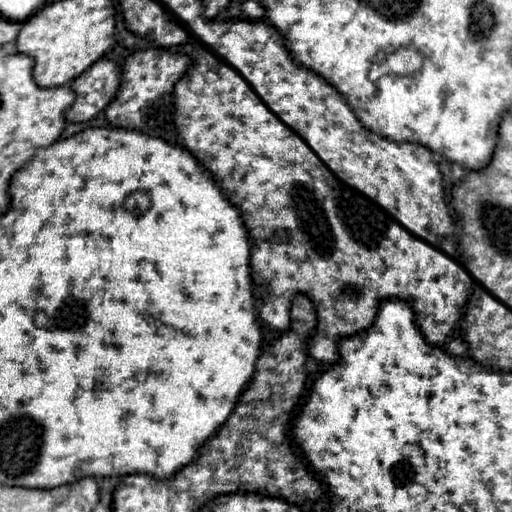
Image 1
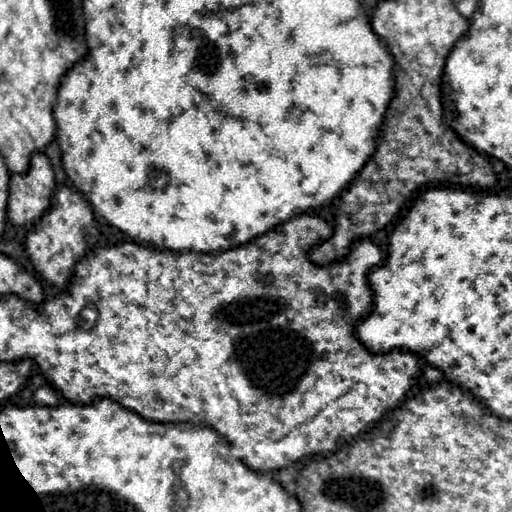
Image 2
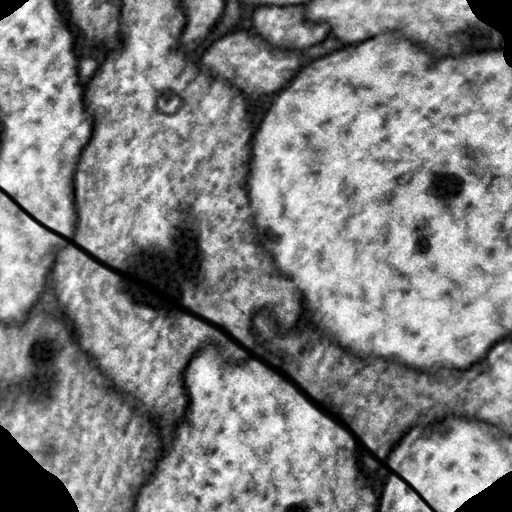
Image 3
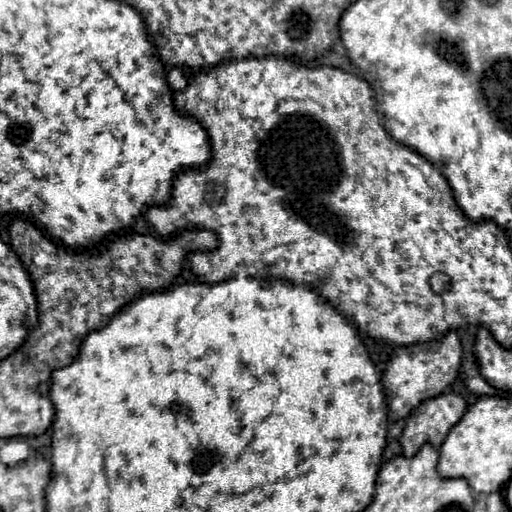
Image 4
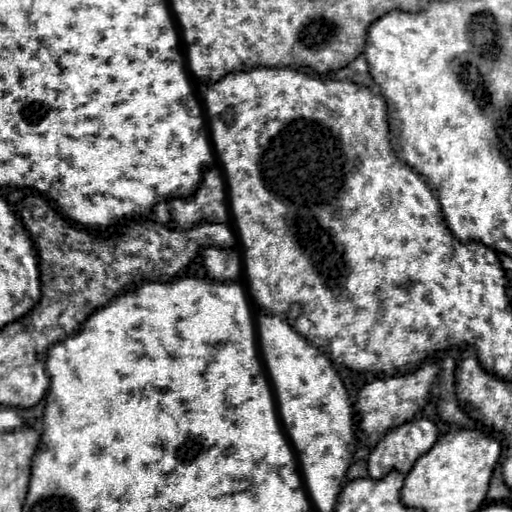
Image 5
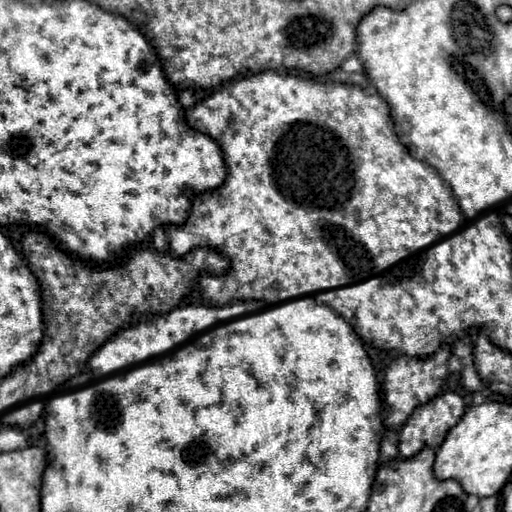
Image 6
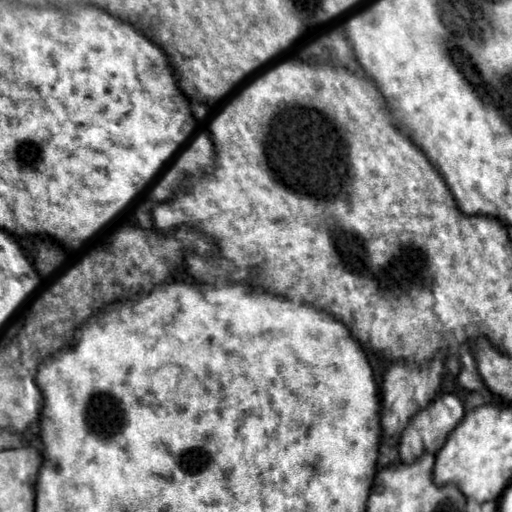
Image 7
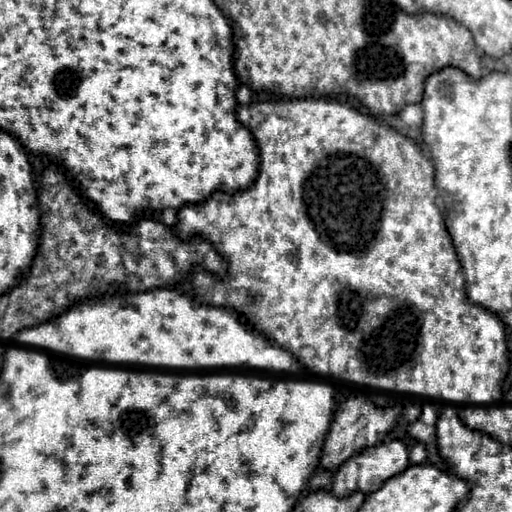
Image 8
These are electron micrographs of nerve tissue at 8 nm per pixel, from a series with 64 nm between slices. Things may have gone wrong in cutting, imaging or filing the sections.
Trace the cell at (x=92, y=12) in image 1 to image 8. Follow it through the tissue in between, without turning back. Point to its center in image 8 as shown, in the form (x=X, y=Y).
(x=410, y=511)

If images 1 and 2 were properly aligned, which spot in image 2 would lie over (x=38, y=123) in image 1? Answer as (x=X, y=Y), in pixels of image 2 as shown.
(x=31, y=129)

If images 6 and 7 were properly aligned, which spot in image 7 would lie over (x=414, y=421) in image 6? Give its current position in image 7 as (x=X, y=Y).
(x=413, y=422)

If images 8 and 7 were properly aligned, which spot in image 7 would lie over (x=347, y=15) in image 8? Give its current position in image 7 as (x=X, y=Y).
(x=276, y=10)

